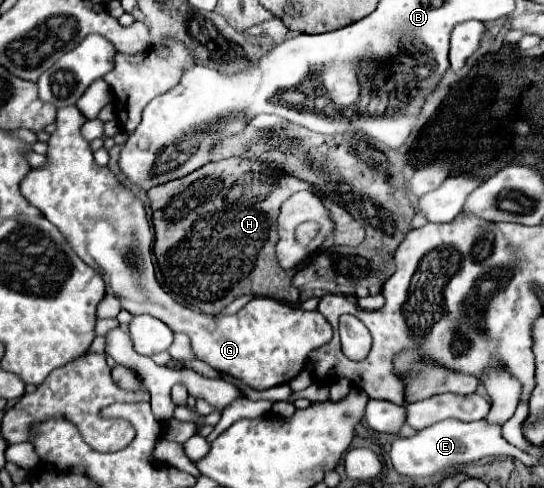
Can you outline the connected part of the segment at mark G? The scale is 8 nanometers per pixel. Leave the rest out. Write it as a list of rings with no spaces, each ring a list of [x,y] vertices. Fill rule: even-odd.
[[[77,106],[59,108],[57,120],[55,120],[57,128],[49,138],[47,164],[43,164],[39,168],[31,168],[29,174],[21,180],[19,188],[21,188],[21,194],[25,196],[25,200],[31,206],[39,208],[43,212],[43,216],[47,220],[51,220],[51,224],[55,224],[59,228],[59,232],[67,238],[67,242],[75,250],[75,254],[103,276],[109,294],[113,294],[121,300],[127,300],[127,302],[121,302],[121,306],[125,310],[129,310],[131,314],[149,314],[149,316],[165,322],[173,332],[187,334],[191,340],[191,350],[193,350],[195,358],[211,364],[217,372],[231,374],[231,376],[243,380],[245,384],[249,384],[255,390],[267,390],[273,386],[291,382],[305,368],[311,350],[315,350],[331,340],[331,324],[317,310],[305,312],[305,310],[293,308],[289,304],[281,304],[279,300],[263,298],[263,296],[249,300],[237,314],[221,316],[221,318],[215,318],[215,316],[209,316],[203,312],[195,312],[195,310],[179,304],[177,300],[173,300],[155,278],[155,264],[153,264],[153,252],[151,252],[153,228],[151,228],[151,222],[147,220],[145,202],[141,198],[137,198],[129,188],[125,188],[109,168],[101,168],[95,164],[89,142],[81,136],[81,126],[85,122],[87,120],[83,118],[83,114],[79,112]]]

